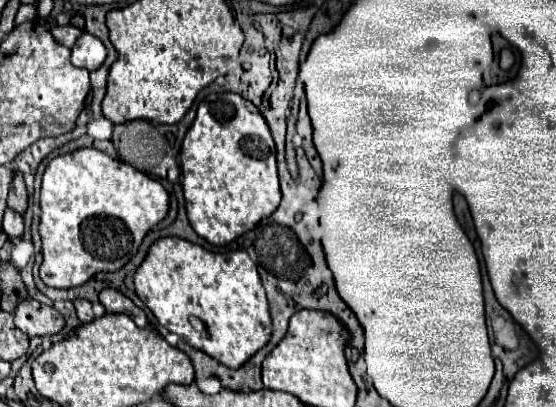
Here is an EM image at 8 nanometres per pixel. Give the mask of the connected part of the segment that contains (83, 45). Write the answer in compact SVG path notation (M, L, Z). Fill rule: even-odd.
M84 32L74 48L72 48L72 62L78 66L78 68L86 68L86 70L98 70L106 60L106 48L104 44L96 38L96 36L90 36L88 32Z

